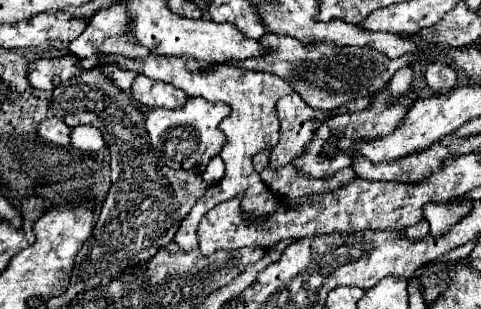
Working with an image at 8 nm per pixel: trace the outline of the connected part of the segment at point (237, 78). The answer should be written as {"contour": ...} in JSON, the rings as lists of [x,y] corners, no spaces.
{"contour":[[[96,53],[92,57],[86,59],[78,59],[78,65],[82,69],[94,69],[94,65],[100,63],[116,63],[120,69],[124,71],[136,71],[136,73],[144,73],[150,79],[156,81],[164,81],[170,83],[178,89],[182,89],[188,97],[204,97],[210,103],[226,103],[230,105],[230,115],[220,123],[219,128],[226,137],[228,143],[224,145],[220,157],[226,163],[226,175],[222,177],[220,183],[212,185],[204,197],[200,197],[200,201],[196,201],[194,209],[186,215],[186,219],[182,221],[174,241],[178,243],[178,247],[182,251],[190,251],[198,247],[198,239],[196,239],[196,229],[200,219],[218,203],[236,197],[236,195],[244,195],[242,201],[242,209],[246,211],[246,215],[252,217],[266,217],[270,215],[276,207],[278,207],[278,199],[274,197],[274,193],[264,185],[264,181],[260,179],[260,175],[254,171],[252,167],[252,157],[264,149],[270,149],[278,143],[280,137],[280,123],[278,117],[274,113],[274,105],[280,97],[284,95],[292,95],[294,89],[288,81],[280,79],[278,75],[270,75],[270,73],[258,73],[258,71],[248,71],[248,69],[238,69],[238,67],[230,67],[230,65],[218,65],[218,63],[210,63],[210,61],[198,61],[194,57],[162,57],[156,53],[150,53],[144,59],[128,59],[128,57],[116,57],[116,55],[102,55]]]}

